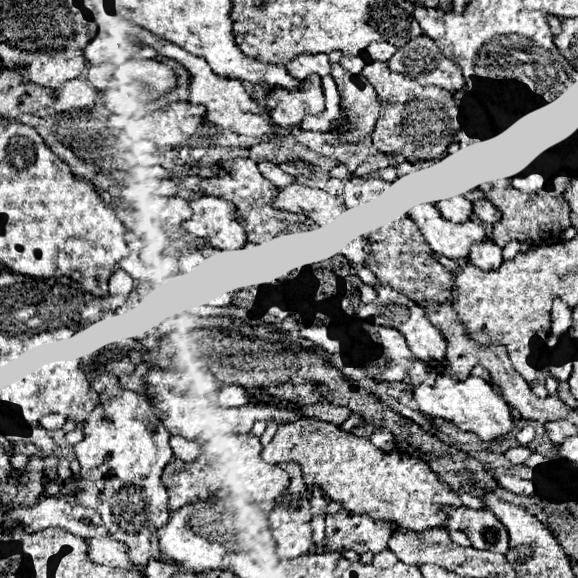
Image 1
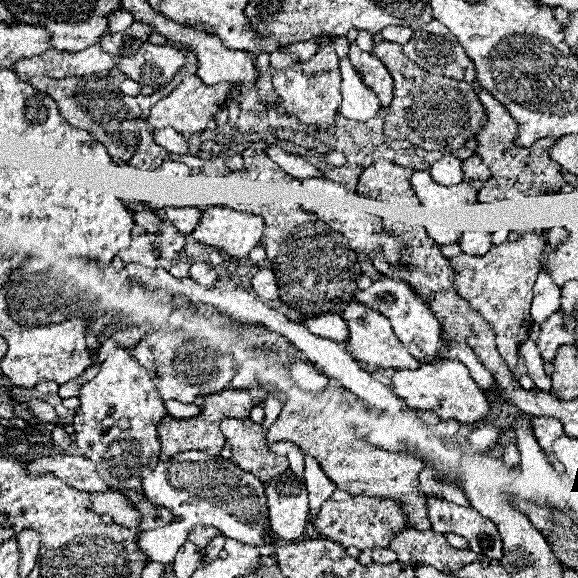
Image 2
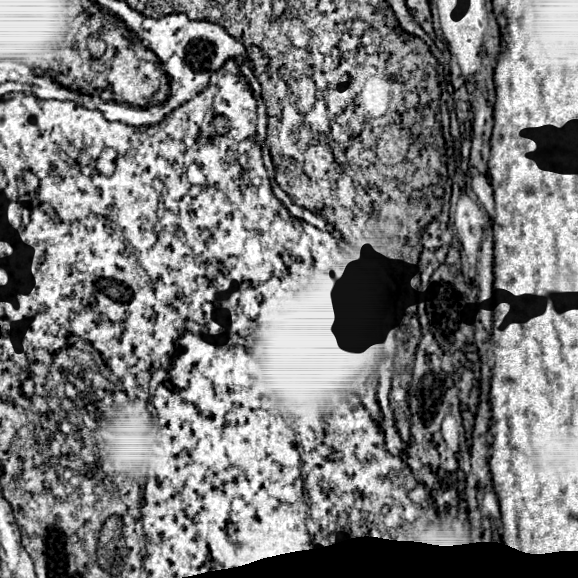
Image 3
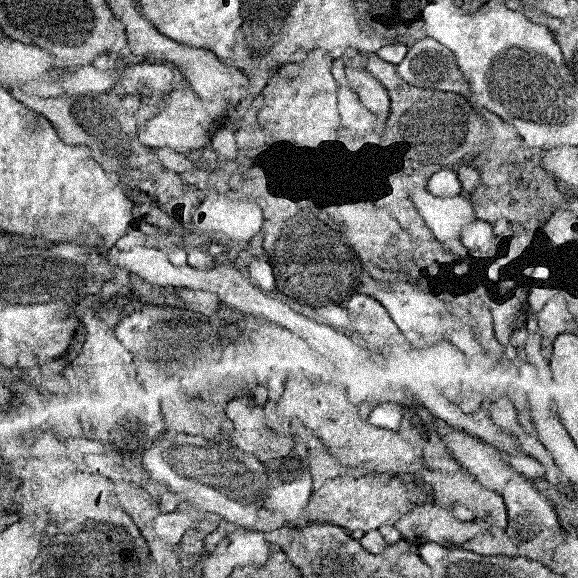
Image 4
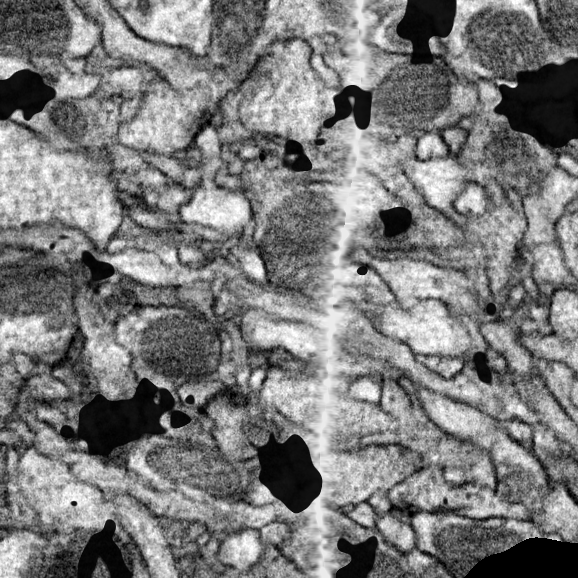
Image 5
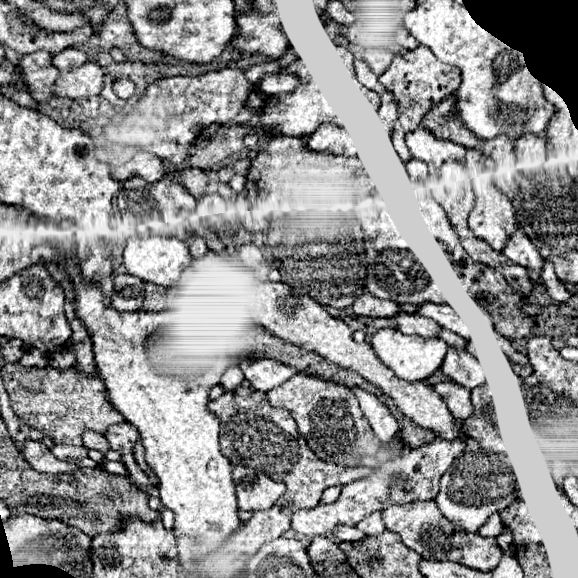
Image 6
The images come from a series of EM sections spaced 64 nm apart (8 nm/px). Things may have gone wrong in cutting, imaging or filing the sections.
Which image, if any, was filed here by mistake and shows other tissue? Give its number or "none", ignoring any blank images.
3

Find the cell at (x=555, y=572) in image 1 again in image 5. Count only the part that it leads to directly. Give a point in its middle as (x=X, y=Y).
(x=520, y=478)

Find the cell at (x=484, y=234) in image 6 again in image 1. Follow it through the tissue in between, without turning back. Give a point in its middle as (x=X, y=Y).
(x=451, y=240)

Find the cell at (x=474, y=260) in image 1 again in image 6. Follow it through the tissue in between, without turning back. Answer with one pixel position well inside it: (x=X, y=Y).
(x=521, y=251)

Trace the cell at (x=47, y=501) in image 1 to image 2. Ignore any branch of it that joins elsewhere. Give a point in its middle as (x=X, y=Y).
(x=81, y=472)

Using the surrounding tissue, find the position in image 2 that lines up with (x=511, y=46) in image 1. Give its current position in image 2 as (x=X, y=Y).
(x=527, y=44)

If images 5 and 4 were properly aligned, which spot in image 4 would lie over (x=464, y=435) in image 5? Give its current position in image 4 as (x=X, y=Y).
(x=479, y=470)

